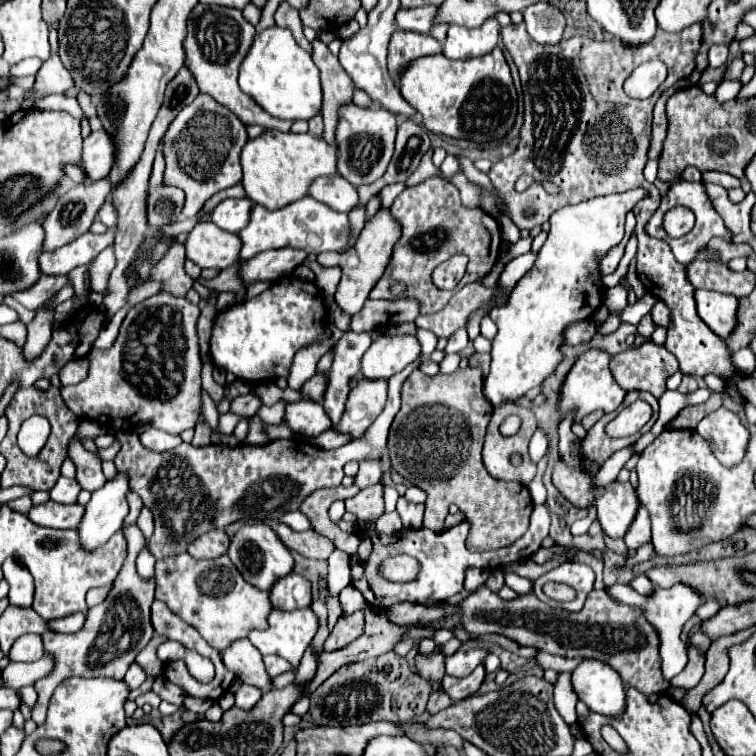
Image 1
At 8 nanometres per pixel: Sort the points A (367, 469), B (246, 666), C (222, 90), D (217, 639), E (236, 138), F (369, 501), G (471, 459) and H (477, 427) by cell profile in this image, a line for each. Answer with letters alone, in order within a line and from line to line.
A
B
C
D
E
F
G H

